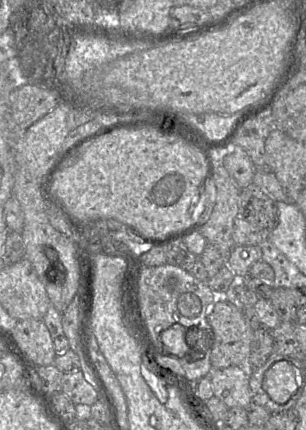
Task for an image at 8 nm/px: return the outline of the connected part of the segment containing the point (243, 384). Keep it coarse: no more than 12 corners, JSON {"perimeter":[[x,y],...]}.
{"perimeter":[[245,366],[212,370],[212,391],[227,408],[251,401]]}

